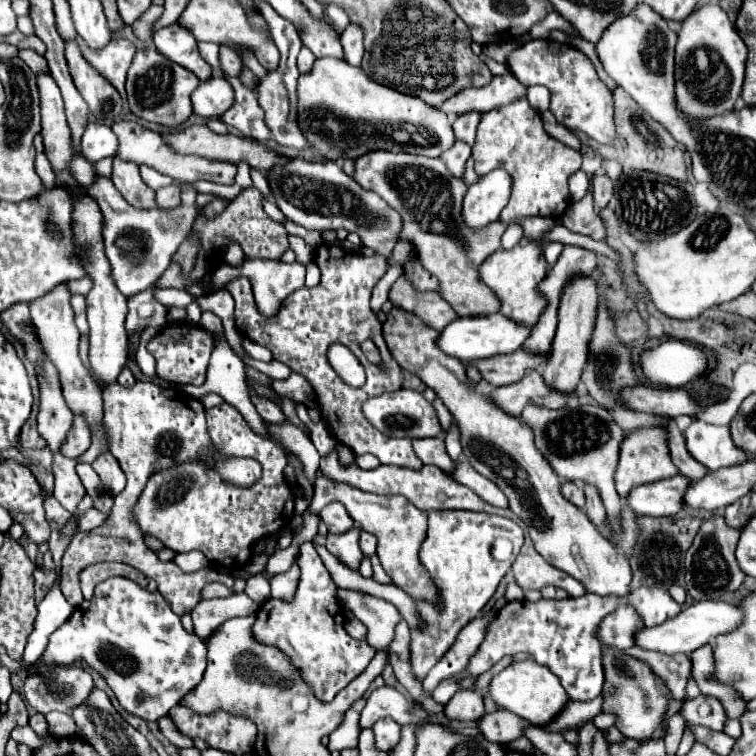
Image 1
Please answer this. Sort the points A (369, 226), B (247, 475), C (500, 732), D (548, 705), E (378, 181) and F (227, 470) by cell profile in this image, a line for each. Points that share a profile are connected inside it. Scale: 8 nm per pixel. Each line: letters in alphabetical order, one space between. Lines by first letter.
A
B F
C
D
E

